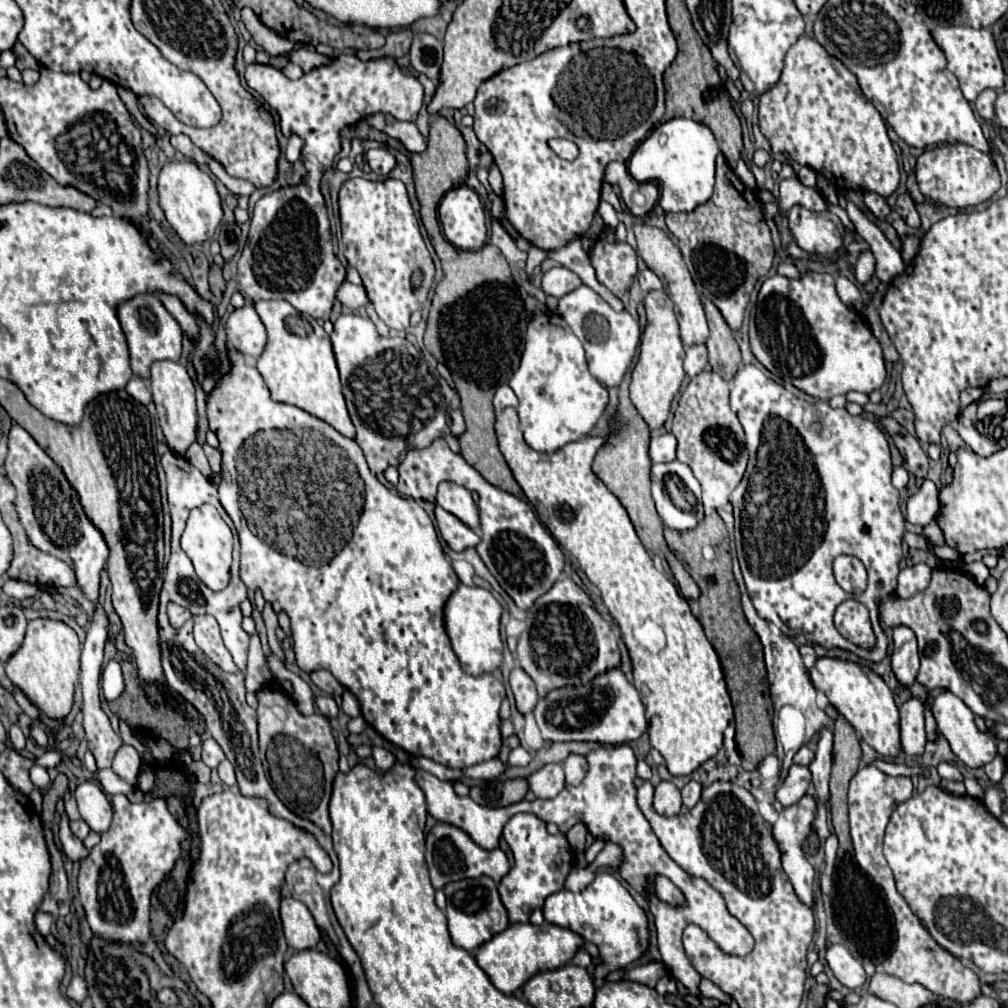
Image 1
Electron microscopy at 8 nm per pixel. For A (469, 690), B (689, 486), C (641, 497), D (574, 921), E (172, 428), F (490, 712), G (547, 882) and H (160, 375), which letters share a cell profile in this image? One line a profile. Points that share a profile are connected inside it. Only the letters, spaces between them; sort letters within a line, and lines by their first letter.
A F
B
C
D
E H
G

